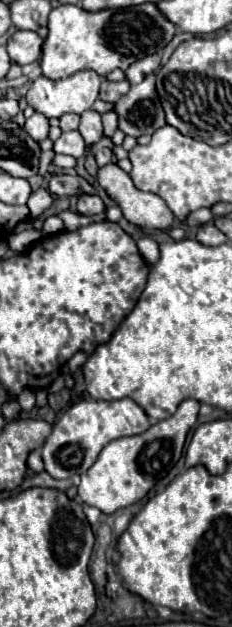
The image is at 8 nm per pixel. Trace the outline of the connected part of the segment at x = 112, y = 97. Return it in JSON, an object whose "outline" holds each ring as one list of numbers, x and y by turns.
{"outline":[[103,79,103,83,101,83,101,93,99,93,99,97,101,97,103,101,115,103,115,101,119,101,119,97,121,97,121,95,125,95,125,93,127,93,127,89,129,89,129,81,127,81,127,79,125,79,125,81,119,81,119,83]]}

